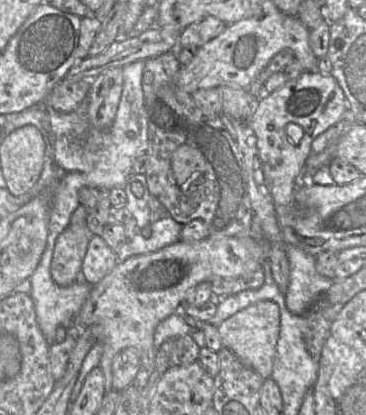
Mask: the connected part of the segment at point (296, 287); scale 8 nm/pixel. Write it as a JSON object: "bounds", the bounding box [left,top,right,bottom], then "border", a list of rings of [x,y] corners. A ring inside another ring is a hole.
{"bounds":[284,246,333,315],"border":[[[286,246],[290,266],[290,282],[284,292],[290,312],[304,315],[333,280],[318,274],[315,257],[295,246]]]}

